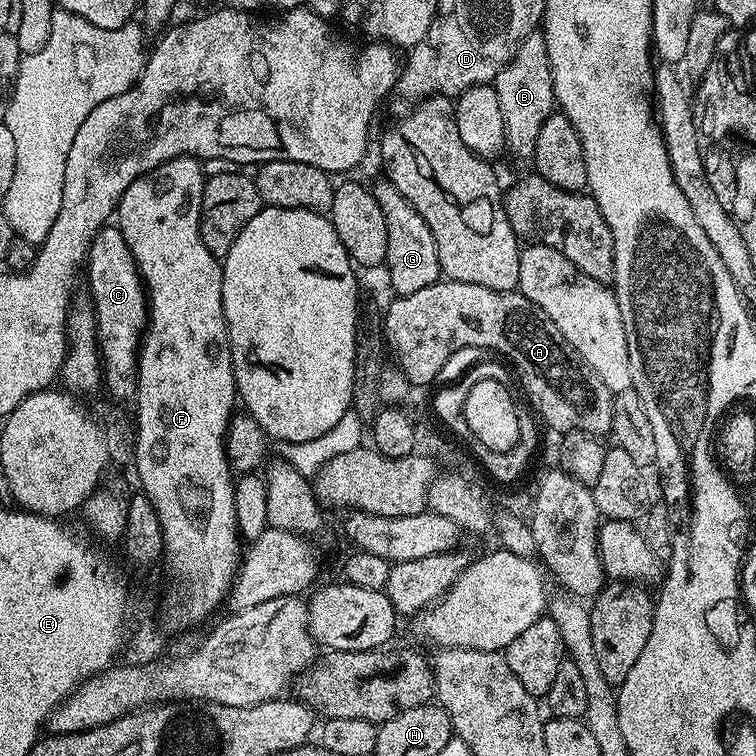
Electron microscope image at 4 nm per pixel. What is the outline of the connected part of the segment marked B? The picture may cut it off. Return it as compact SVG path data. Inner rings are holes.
M539 31L530 33L520 43L512 61L497 74L494 87L498 94L498 106L502 108L505 149L516 156L530 158L538 142L538 130L542 130L542 122L552 115L556 98L552 89L552 67L546 54L546 42Z

